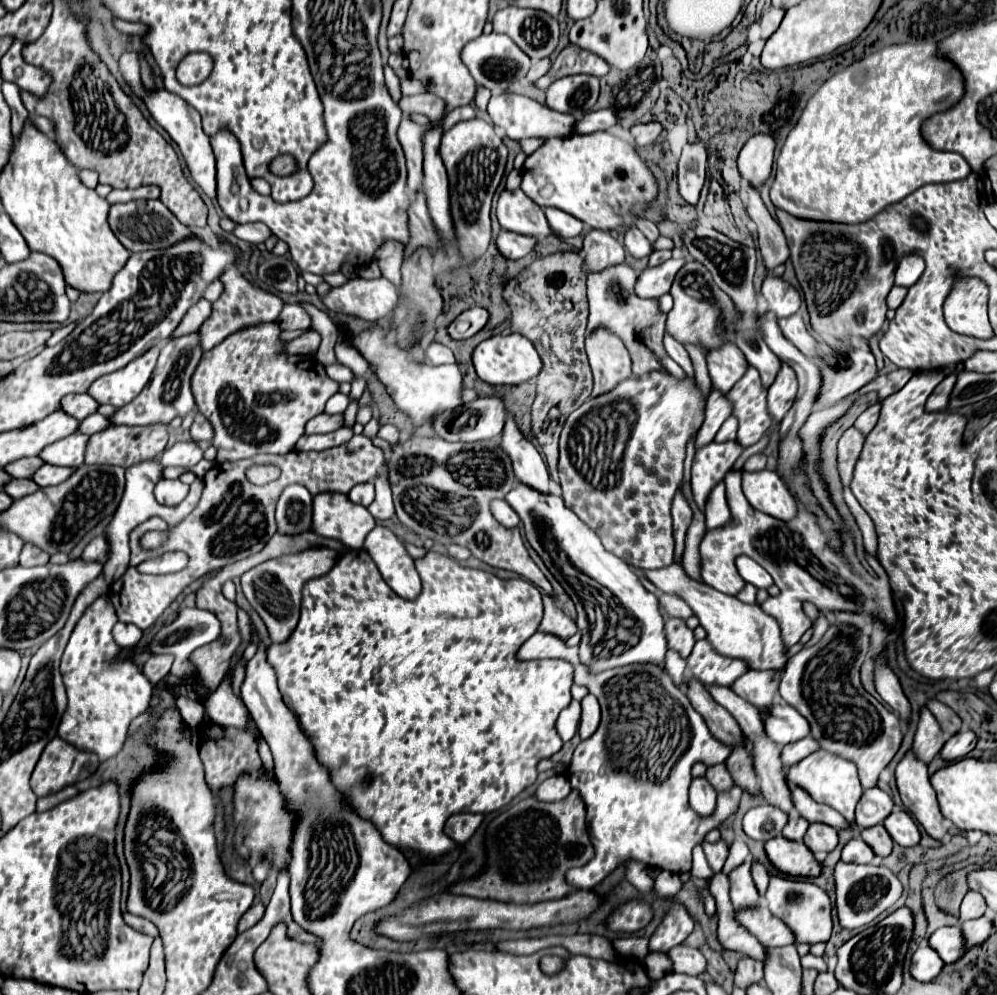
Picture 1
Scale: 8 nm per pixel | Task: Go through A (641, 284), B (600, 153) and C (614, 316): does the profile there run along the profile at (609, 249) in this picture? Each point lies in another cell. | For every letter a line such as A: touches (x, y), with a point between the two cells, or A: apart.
A: apart
B: touches (601, 229)
C: touches (607, 268)

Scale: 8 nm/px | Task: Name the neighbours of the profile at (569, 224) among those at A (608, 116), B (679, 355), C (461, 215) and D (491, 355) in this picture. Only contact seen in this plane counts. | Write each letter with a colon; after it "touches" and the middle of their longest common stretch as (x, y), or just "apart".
A: apart
B: apart
C: apart
D: apart

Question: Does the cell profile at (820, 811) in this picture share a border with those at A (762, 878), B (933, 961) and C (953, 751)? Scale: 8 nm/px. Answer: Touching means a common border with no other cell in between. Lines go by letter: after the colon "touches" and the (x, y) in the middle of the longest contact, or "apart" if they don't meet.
A: apart
B: apart
C: apart

